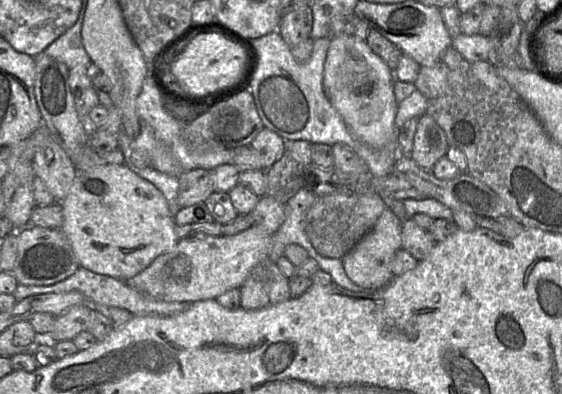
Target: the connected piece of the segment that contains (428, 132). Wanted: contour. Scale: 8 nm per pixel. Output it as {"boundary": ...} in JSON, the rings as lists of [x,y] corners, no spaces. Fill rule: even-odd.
{"boundary":[[[429,115],[418,118],[410,157],[424,170],[431,172],[436,162],[446,156],[448,143],[442,128]]]}

